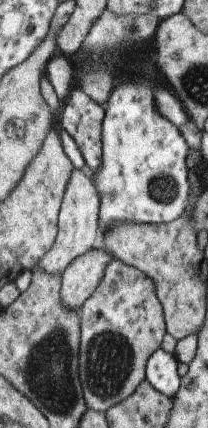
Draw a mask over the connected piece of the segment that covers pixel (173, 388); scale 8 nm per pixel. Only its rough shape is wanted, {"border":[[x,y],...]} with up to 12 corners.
{"border":[[162,348],[146,363],[146,380],[175,397],[181,384],[175,355]]}

